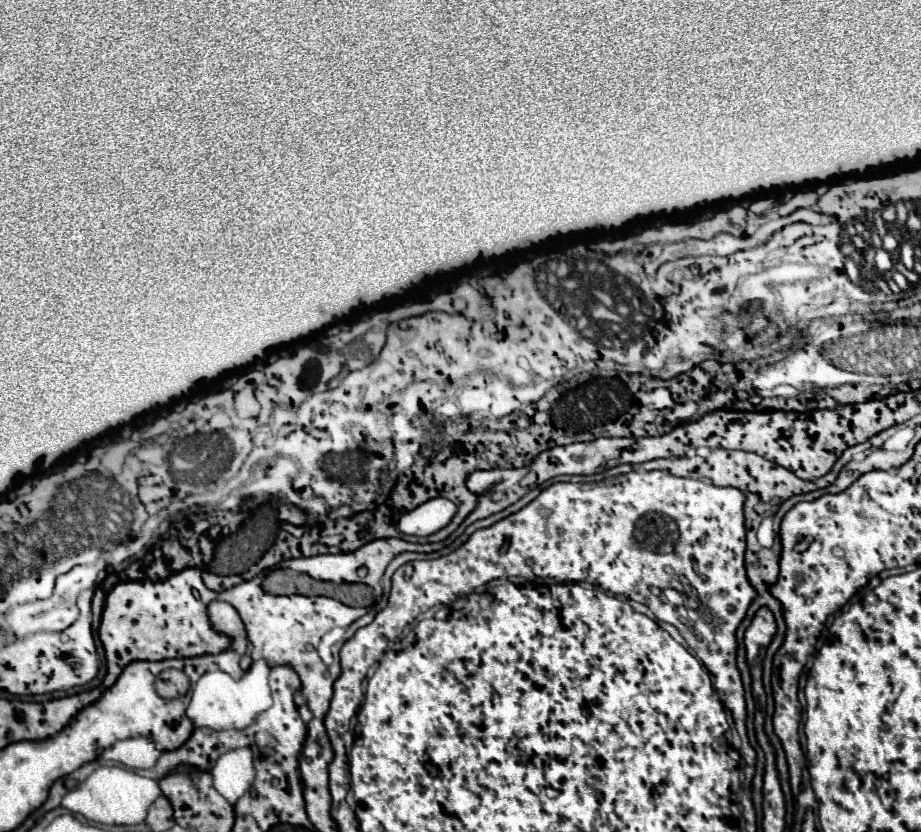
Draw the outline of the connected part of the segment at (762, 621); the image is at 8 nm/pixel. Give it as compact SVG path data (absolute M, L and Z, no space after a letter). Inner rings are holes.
M760 608L750 624L750 628L744 634L746 644L746 658L752 670L752 682L754 682L754 696L758 700L766 700L764 686L762 686L762 662L766 656L766 650L776 634L776 620L772 610Z

